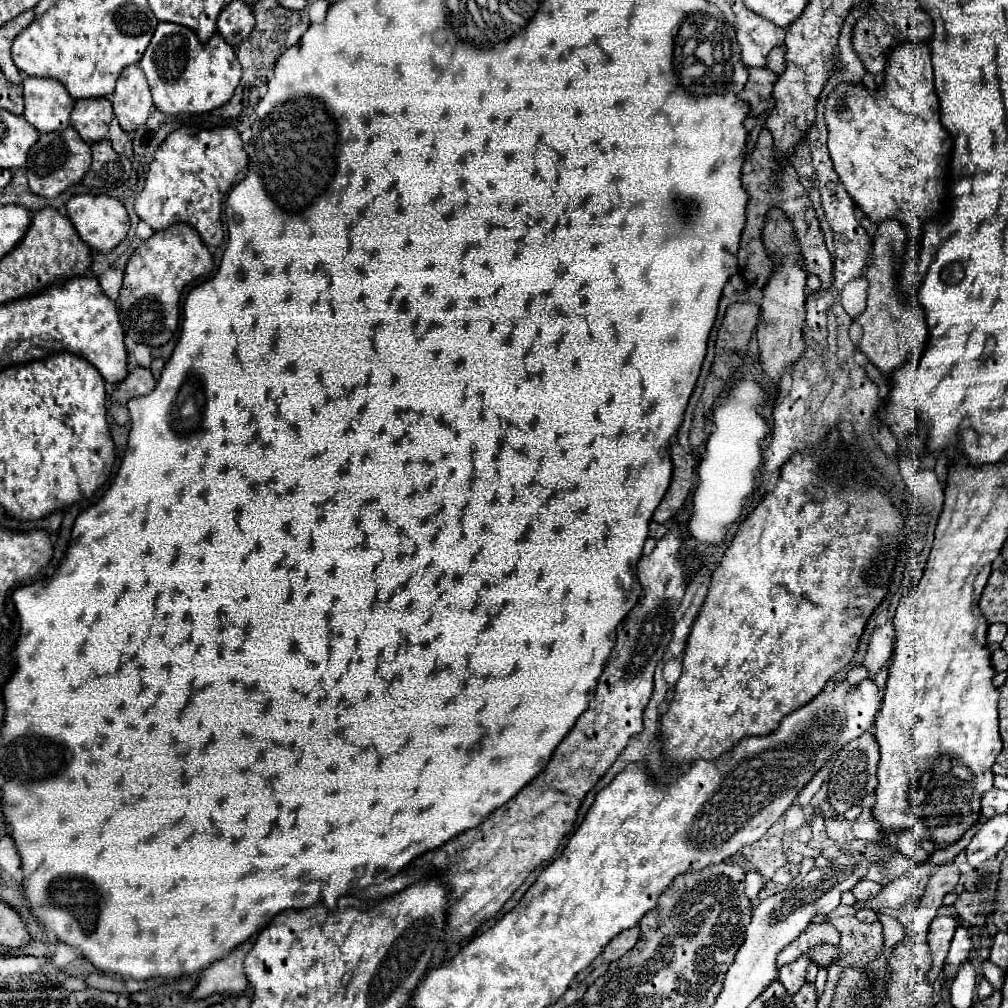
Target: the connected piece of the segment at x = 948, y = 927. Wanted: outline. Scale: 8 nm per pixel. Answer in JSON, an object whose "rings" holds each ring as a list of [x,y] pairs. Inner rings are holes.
{"rings":[[[937,916],[929,926],[927,944],[929,944],[929,950],[933,956],[933,966],[926,974],[929,984],[936,981],[941,968],[943,968],[943,962],[945,962],[945,956],[947,956],[955,928],[957,928],[957,920],[951,916]]]}

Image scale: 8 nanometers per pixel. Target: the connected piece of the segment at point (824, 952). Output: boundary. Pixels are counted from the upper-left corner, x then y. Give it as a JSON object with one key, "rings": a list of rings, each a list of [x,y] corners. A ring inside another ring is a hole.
{"rings":[[[821,942],[809,950],[809,956],[811,960],[819,962],[819,966],[825,966],[825,964],[831,964],[831,960],[837,956],[837,948],[833,944]]]}

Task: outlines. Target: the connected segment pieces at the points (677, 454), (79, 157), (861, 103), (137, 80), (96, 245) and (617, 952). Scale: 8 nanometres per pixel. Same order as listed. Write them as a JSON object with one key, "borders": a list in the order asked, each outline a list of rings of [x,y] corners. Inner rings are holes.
{"borders":[[[[677,442],[671,444],[671,460],[673,460],[673,480],[665,498],[661,500],[661,504],[653,514],[653,520],[659,524],[665,524],[673,518],[673,514],[683,506],[693,484],[695,460]]],[[[73,126],[61,132],[41,134],[27,154],[25,168],[31,192],[45,198],[53,198],[87,174],[87,170],[91,168],[91,146],[81,140],[81,136],[77,134],[77,130],[73,130]]],[[[927,42],[895,44],[887,52],[885,78],[883,84],[873,92],[861,92],[861,84],[843,82],[825,100],[825,122],[829,130],[829,154],[833,168],[839,174],[849,196],[867,214],[871,222],[881,222],[885,218],[901,220],[909,224],[906,232],[910,242],[919,240],[922,222],[937,218],[943,210],[945,186],[949,182],[949,154],[953,148],[953,138],[943,128],[939,120],[939,98],[933,88],[933,68],[931,52]]],[[[127,66],[119,74],[115,92],[109,96],[109,100],[113,104],[115,118],[125,132],[133,132],[145,124],[153,110],[153,102],[147,78],[141,74],[139,66]]],[[[77,194],[67,202],[67,216],[77,228],[81,240],[97,252],[111,252],[129,232],[129,216],[125,206],[111,196],[93,196],[93,194]]],[[[629,928],[629,930],[623,930],[619,936],[615,936],[607,946],[605,950],[601,952],[601,960],[603,962],[613,962],[617,958],[621,958],[627,950],[631,950],[635,946],[639,938],[639,928]]]]}

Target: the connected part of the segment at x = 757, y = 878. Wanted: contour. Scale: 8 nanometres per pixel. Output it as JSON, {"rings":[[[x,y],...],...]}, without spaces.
{"rings":[[[749,871],[745,878],[745,892],[747,896],[753,900],[757,898],[757,894],[763,890],[763,876],[757,872]]]}

